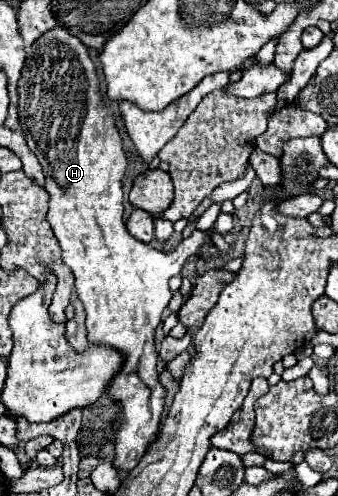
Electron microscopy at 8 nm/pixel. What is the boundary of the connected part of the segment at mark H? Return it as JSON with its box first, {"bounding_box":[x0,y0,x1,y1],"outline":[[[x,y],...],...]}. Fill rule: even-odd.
{"bounding_box":[19,27,233,473],"outline":[[[61,27],[45,33],[43,39],[37,39],[37,45],[27,49],[25,71],[21,73],[19,79],[19,119],[23,127],[23,137],[45,171],[47,179],[45,189],[51,197],[47,221],[51,223],[55,237],[61,241],[63,263],[75,275],[75,289],[87,313],[87,339],[91,345],[107,345],[123,355],[123,367],[107,385],[107,393],[111,399],[115,399],[117,405],[113,467],[119,473],[127,473],[137,465],[137,461],[145,455],[145,451],[155,443],[159,435],[167,389],[161,385],[157,373],[155,331],[161,323],[163,309],[173,297],[167,281],[169,277],[177,275],[183,269],[187,257],[195,255],[199,247],[207,239],[211,239],[213,233],[225,235],[233,229],[233,213],[219,211],[219,217],[215,219],[211,229],[207,231],[195,229],[191,237],[183,239],[171,253],[163,253],[129,235],[123,223],[123,193],[121,193],[121,177],[127,167],[123,143],[117,133],[111,111],[101,101],[95,65],[89,59],[87,47]],[[129,451],[135,451],[137,459],[129,461]]]}

